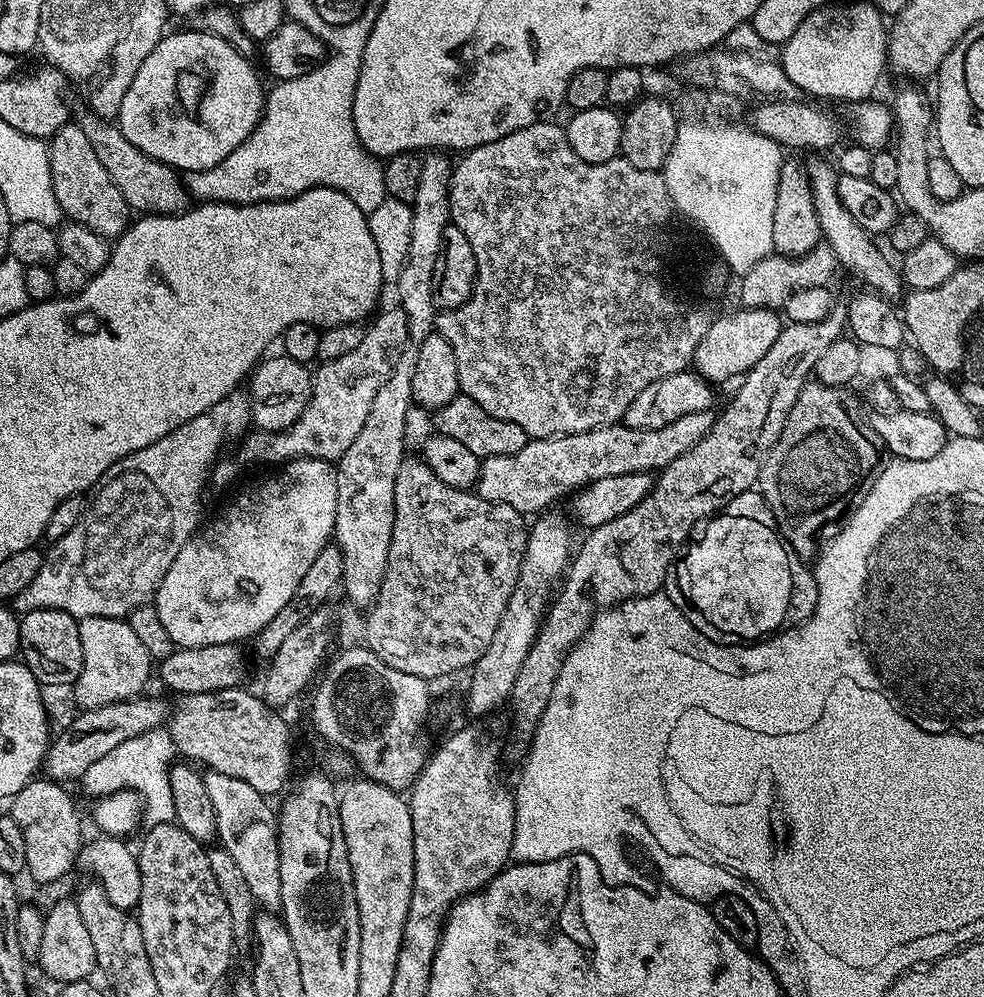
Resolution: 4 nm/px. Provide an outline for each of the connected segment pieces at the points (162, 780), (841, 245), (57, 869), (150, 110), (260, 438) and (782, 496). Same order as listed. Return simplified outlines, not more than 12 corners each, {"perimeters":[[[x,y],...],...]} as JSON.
{"perimeters":[[[172,735],[114,746],[82,777],[92,798],[134,791],[143,823],[174,817]],[[807,161],[823,243],[837,265],[885,298],[902,272],[862,230],[842,198],[838,172]],[[63,783],[11,797],[26,872],[60,880],[80,858],[80,812]],[[213,32],[165,35],[118,127],[184,174],[258,126],[253,61]],[[377,311],[362,342],[312,372],[283,432],[249,431],[248,464],[340,461],[407,341]],[[805,383],[760,468],[811,561],[880,477],[852,390]]]}

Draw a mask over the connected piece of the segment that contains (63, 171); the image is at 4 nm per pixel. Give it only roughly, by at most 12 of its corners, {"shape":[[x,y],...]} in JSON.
{"shape":[[80,123],[47,141],[54,201],[105,238],[128,203]]}

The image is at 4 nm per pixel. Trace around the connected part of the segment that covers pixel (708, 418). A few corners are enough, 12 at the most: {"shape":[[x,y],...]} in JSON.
{"shape":[[623,422],[485,456],[474,491],[521,514],[614,474],[651,472],[712,429]]}

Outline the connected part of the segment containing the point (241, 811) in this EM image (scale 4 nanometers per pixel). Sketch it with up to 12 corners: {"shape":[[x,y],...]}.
{"shape":[[203,773],[219,847],[279,913],[278,816],[254,786]]}

